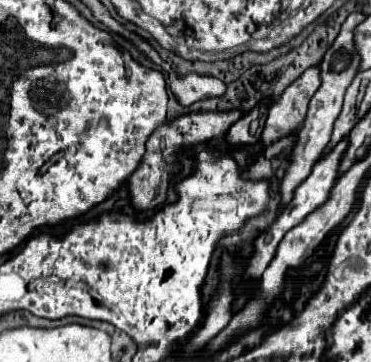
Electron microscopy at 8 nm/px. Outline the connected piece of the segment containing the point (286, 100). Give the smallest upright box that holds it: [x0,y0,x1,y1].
[261,67,319,147]

